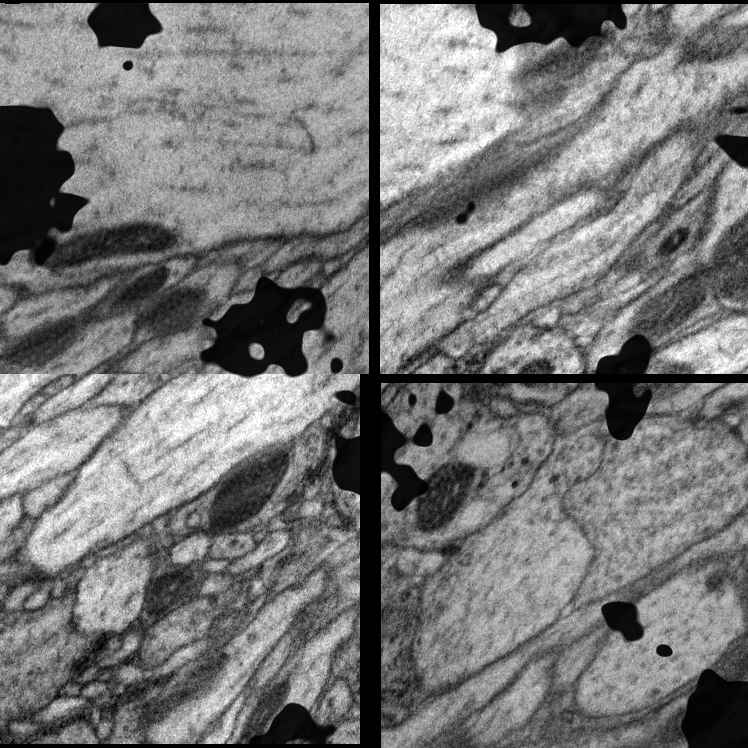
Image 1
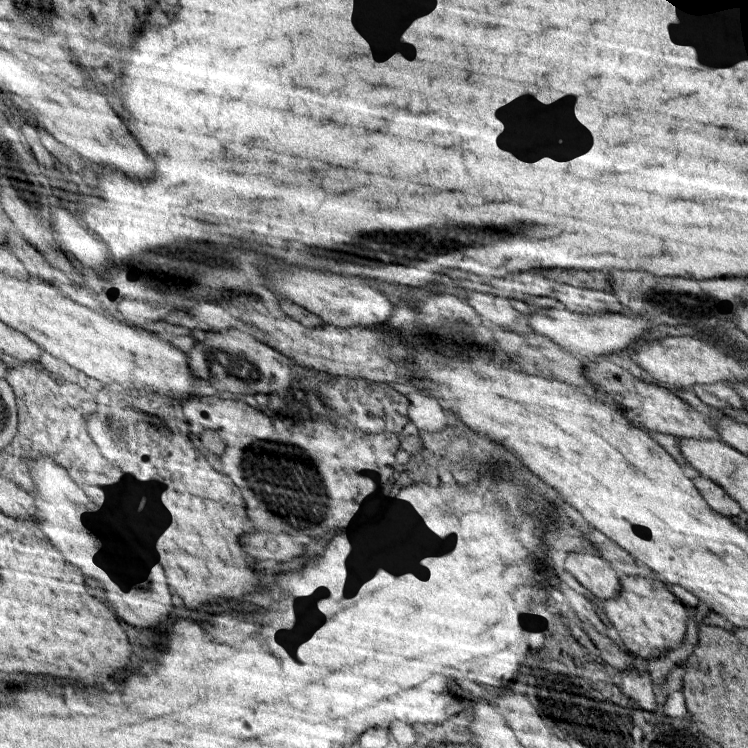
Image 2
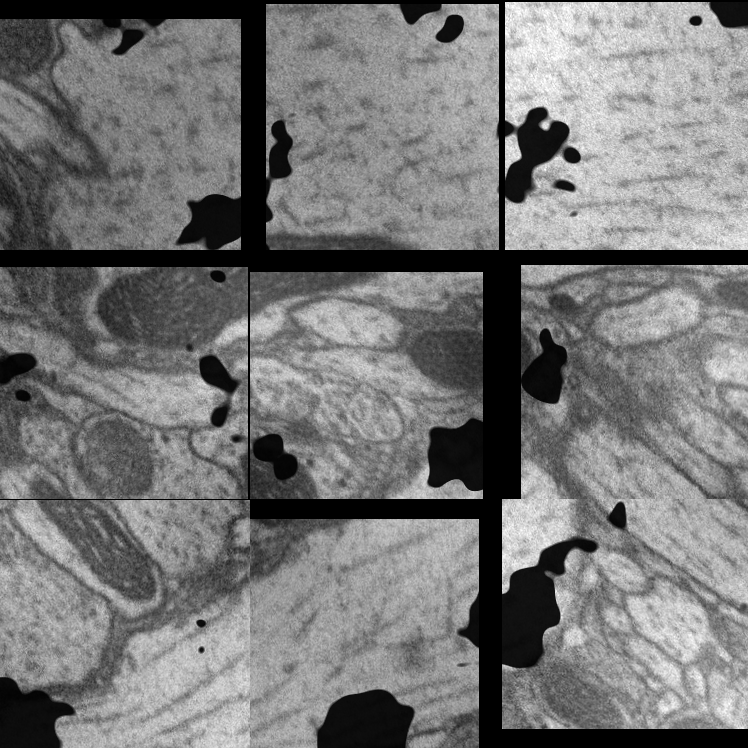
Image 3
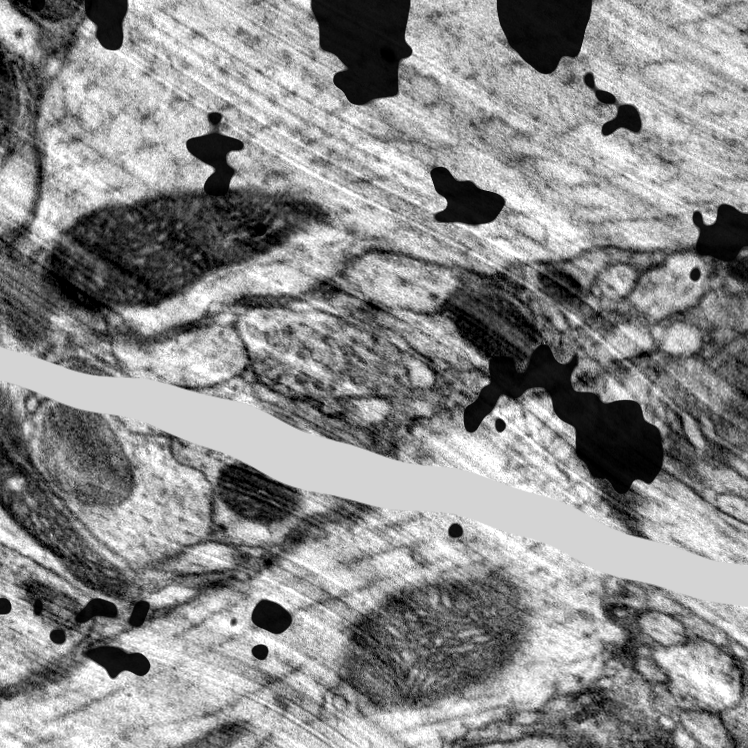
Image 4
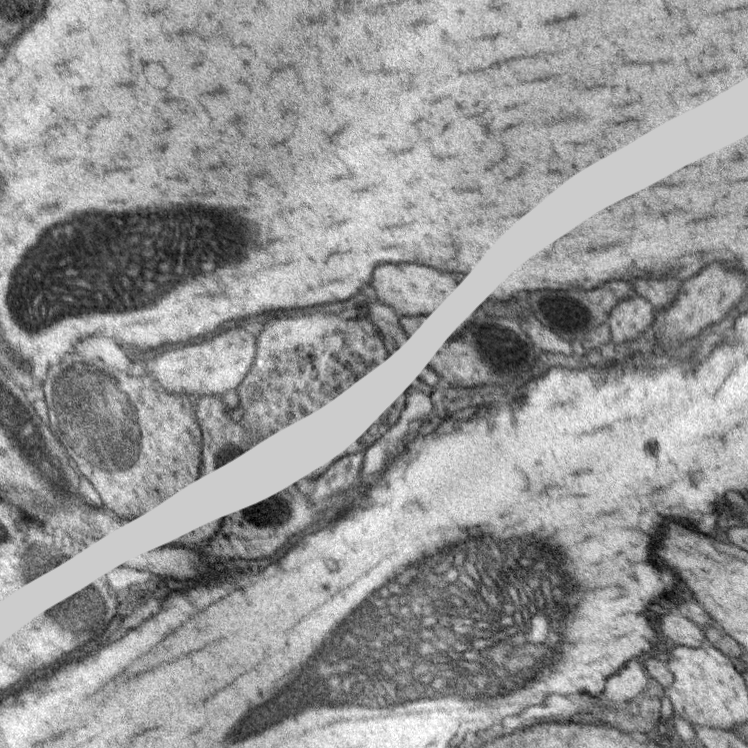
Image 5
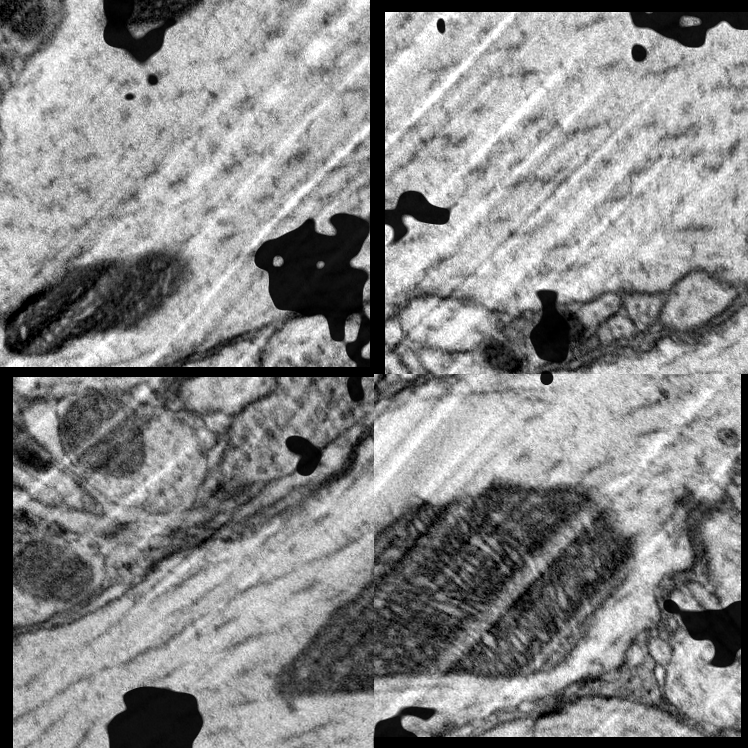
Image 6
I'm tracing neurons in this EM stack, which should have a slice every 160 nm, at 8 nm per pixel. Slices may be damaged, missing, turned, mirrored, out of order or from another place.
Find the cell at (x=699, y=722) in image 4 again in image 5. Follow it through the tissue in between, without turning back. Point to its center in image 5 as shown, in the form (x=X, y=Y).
(x=725, y=747)

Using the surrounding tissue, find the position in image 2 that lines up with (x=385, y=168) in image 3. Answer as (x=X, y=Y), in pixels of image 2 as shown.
(x=364, y=161)

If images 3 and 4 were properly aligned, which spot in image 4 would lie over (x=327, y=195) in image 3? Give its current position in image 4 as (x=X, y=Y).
(x=307, y=151)

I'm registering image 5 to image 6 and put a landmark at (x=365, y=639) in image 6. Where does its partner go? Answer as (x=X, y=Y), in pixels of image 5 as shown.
(x=347, y=653)

